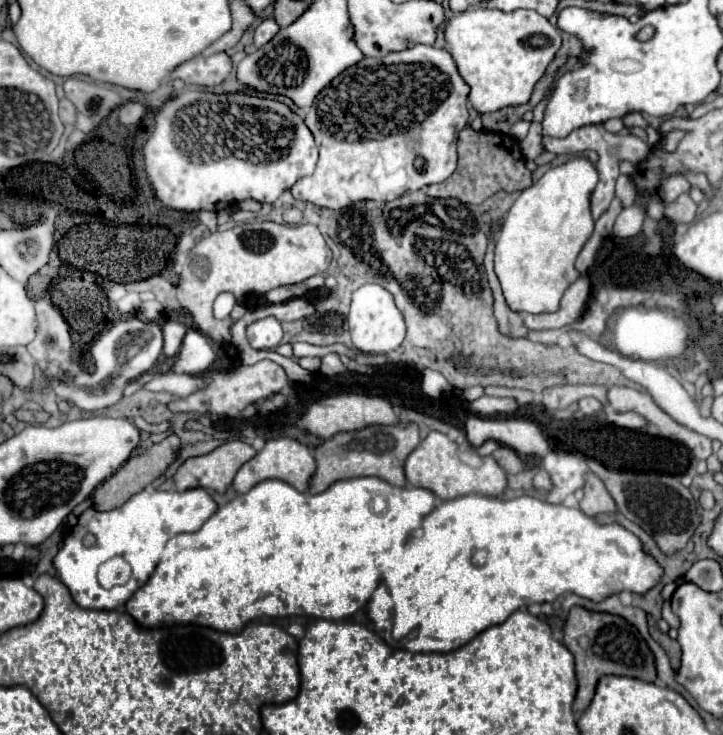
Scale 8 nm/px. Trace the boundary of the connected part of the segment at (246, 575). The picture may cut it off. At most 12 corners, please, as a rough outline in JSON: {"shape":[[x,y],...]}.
{"shape":[[264,480],[176,534],[126,612],[344,620],[438,498]]}

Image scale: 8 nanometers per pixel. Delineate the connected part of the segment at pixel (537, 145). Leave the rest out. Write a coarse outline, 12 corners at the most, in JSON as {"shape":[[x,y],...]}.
{"shape":[[532,122],[520,150],[528,160],[540,156],[542,128],[540,122]]}

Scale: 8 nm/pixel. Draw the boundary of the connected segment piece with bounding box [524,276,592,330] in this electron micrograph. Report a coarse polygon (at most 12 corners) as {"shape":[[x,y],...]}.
{"shape":[[588,276],[568,286],[556,312],[524,314],[530,330],[576,322],[590,298]]}

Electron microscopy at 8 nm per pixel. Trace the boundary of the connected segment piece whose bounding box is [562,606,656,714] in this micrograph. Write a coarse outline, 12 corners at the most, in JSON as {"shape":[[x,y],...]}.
{"shape":[[568,612],[572,710],[588,708],[606,674],[656,680],[654,656],[620,616]]}

